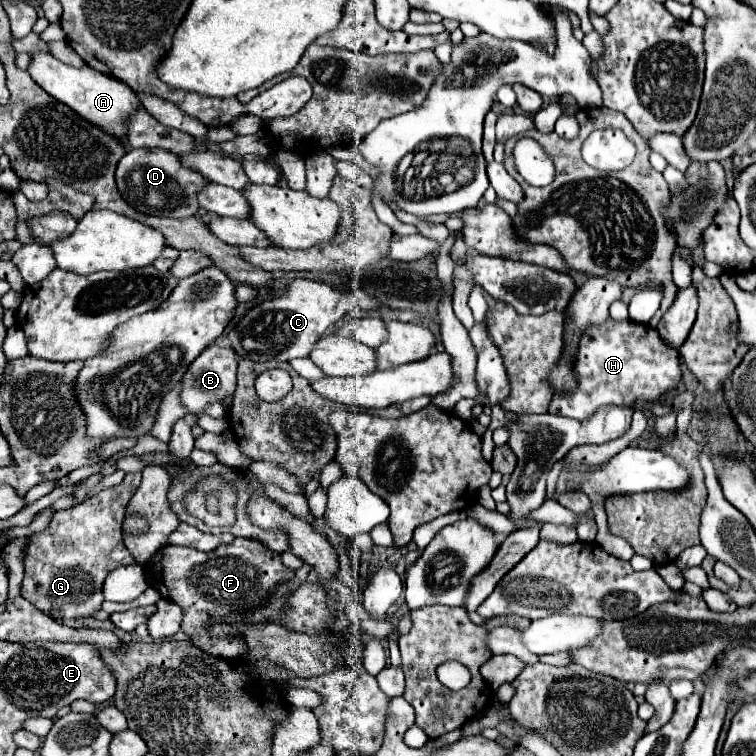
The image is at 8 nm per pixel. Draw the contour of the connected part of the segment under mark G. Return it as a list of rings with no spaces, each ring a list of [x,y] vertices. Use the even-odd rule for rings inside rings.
[[[126,474],[122,484],[106,488],[86,502],[54,514],[48,530],[34,534],[26,546],[22,594],[54,620],[86,618],[100,610],[102,584],[110,570],[132,564],[134,558],[122,542],[120,522],[142,474]]]

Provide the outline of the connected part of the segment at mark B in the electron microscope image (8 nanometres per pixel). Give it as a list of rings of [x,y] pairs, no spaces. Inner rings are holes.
[[[212,344],[208,348],[204,348],[204,352],[192,362],[192,366],[188,366],[184,378],[182,378],[182,392],[180,392],[180,400],[182,406],[188,410],[188,414],[194,414],[196,418],[204,416],[204,408],[208,404],[214,402],[222,402],[228,396],[234,396],[236,390],[236,354],[230,348]]]

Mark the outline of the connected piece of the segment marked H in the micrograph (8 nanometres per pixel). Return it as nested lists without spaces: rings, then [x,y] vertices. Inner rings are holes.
[[[612,318],[602,322],[600,326],[590,326],[582,334],[574,368],[576,368],[576,380],[578,380],[576,390],[572,390],[572,394],[556,392],[552,402],[550,402],[550,408],[548,408],[550,414],[564,414],[564,416],[570,416],[570,418],[576,418],[576,420],[584,420],[590,414],[594,414],[596,408],[600,408],[604,404],[626,406],[634,400],[656,402],[664,394],[672,392],[680,384],[680,378],[682,378],[678,352],[662,342],[656,328],[652,328],[648,324],[636,324],[632,320],[620,320],[618,322],[618,320],[612,320]]]

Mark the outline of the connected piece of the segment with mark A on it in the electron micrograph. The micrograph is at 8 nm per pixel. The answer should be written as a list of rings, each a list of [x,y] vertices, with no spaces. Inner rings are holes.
[[[32,52],[30,56],[32,56],[32,60],[28,66],[28,72],[40,88],[44,88],[52,98],[70,106],[82,118],[100,126],[108,134],[114,134],[116,138],[122,138],[122,140],[126,138],[124,118],[128,118],[136,108],[140,108],[140,100],[124,82],[120,82],[112,76],[100,74],[98,70],[92,70],[86,64],[82,68],[72,68],[72,66],[60,62],[58,58],[54,58],[50,52]]]

